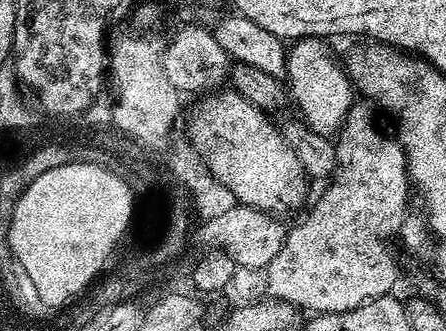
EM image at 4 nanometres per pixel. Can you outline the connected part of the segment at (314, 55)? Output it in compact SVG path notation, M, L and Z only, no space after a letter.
M308 36L292 41L287 55L287 91L292 103L297 103L300 119L311 130L330 138L341 131L343 122L355 102L355 88L349 79L348 71L337 65L333 52L320 36Z

